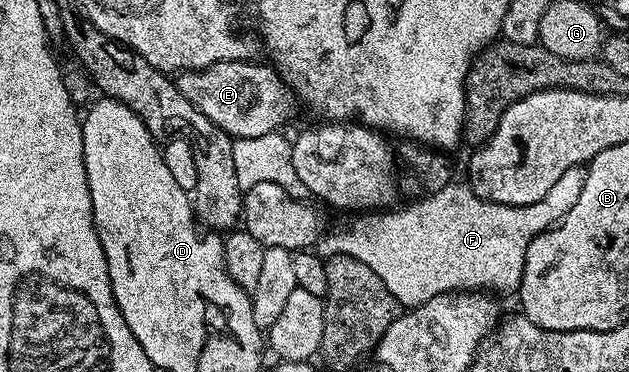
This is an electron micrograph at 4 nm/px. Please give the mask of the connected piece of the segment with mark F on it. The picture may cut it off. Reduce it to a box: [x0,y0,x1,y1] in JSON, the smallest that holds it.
[327,165,586,307]

